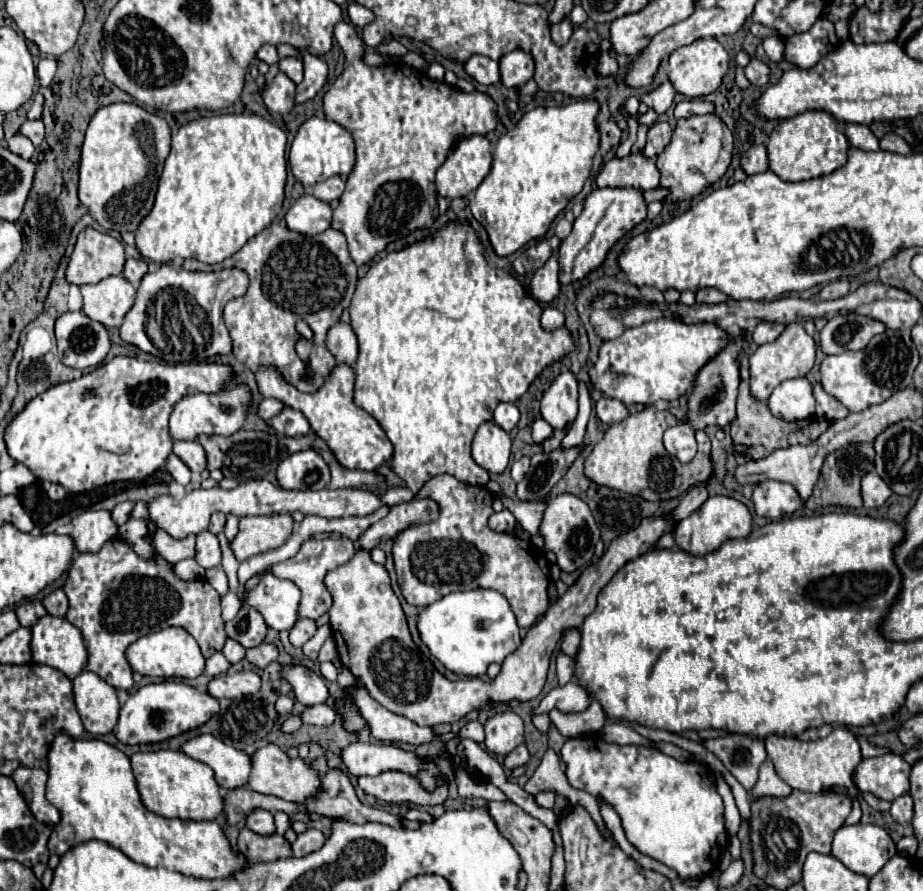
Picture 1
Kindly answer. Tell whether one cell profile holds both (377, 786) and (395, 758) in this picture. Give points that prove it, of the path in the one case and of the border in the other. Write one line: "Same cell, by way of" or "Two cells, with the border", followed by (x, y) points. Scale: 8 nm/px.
Two cells, with the border (358, 778), (362, 776), (377, 776), (379, 773), (388, 770), (402, 771), (417, 776), (423, 787), (433, 790), (442, 783), (441, 777), (443, 776)

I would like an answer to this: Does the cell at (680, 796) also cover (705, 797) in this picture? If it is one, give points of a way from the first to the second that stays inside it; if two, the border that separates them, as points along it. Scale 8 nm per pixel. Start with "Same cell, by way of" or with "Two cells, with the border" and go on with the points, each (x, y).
Same cell, by way of (702, 796)

